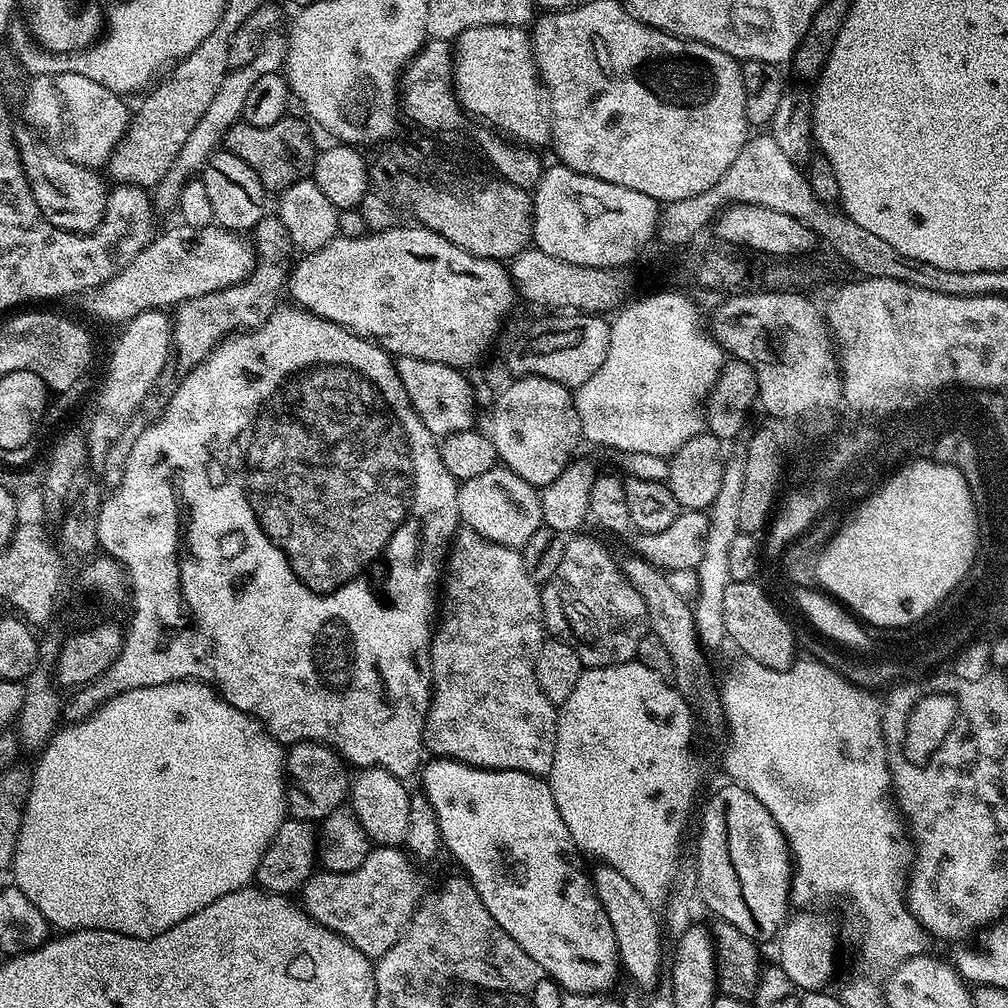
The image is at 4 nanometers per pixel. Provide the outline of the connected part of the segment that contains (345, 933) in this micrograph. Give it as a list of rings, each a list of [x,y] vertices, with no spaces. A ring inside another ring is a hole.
[[[376,846],[358,870],[321,871],[312,875],[299,889],[298,900],[310,919],[348,940],[369,958],[379,958],[398,942],[425,895],[426,888],[420,885],[415,867],[417,865],[407,851],[396,846]]]

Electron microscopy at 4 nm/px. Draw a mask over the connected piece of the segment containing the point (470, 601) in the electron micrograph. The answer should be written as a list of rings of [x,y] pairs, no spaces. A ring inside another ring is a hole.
[[[461,527],[446,557],[442,596],[442,611],[430,645],[432,701],[424,723],[425,749],[432,751],[433,757],[457,760],[475,768],[522,770],[531,776],[547,777],[554,766],[558,708],[542,694],[534,674],[534,658],[546,638],[546,629],[540,588],[526,574],[523,555]]]

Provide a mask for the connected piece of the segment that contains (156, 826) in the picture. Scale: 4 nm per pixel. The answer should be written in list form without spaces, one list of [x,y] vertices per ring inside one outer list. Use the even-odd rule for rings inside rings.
[[[171,680],[162,686],[120,692],[85,720],[64,727],[68,728],[61,727],[45,744],[38,756],[36,773],[31,773],[24,817],[10,865],[15,886],[30,898],[53,929],[64,932],[110,930],[149,940],[158,934],[166,934],[166,930],[178,926],[178,922],[186,922],[190,914],[198,914],[198,910],[210,906],[210,902],[218,902],[218,898],[253,883],[262,854],[266,854],[274,834],[278,834],[278,826],[282,826],[286,818],[286,748],[268,735],[260,721],[230,706],[211,684],[202,680]]]

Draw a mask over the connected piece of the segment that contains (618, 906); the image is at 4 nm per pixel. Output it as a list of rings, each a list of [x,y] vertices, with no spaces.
[[[597,863],[596,869],[591,869],[592,889],[596,892],[598,902],[602,902],[602,910],[606,910],[606,918],[610,918],[610,926],[614,926],[614,938],[616,939],[616,954],[618,964],[621,969],[628,971],[628,976],[640,988],[651,990],[656,987],[660,976],[660,958],[664,952],[662,941],[662,924],[658,919],[657,909],[650,902],[646,902],[646,898],[642,898],[642,894],[638,894],[638,889],[631,884],[630,881],[622,874],[618,874],[618,870],[614,870],[614,866],[609,864]]]

